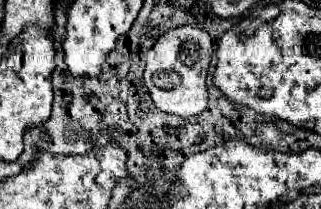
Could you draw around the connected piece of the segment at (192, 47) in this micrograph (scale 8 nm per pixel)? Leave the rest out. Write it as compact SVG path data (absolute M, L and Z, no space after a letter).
M183 25L167 31L157 39L157 43L147 51L147 65L145 65L145 85L151 93L153 103L171 115L191 117L199 115L207 107L207 71L211 63L211 37L207 31Z

